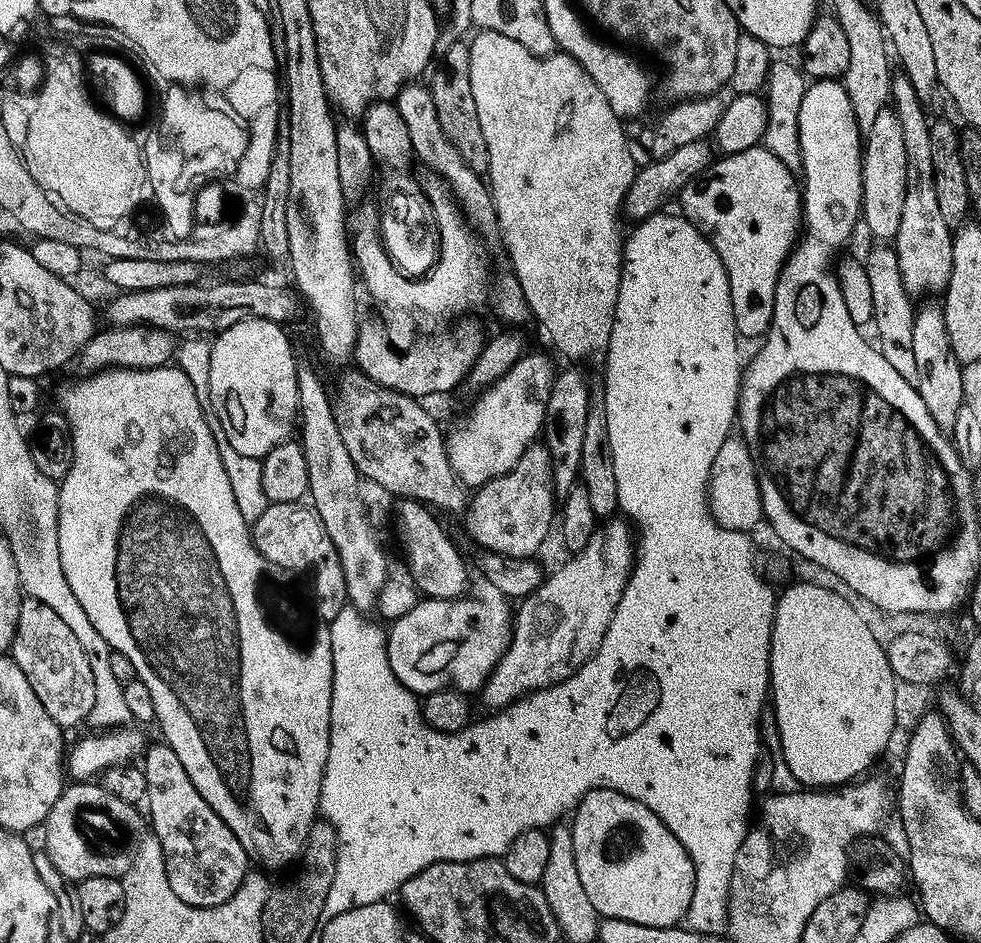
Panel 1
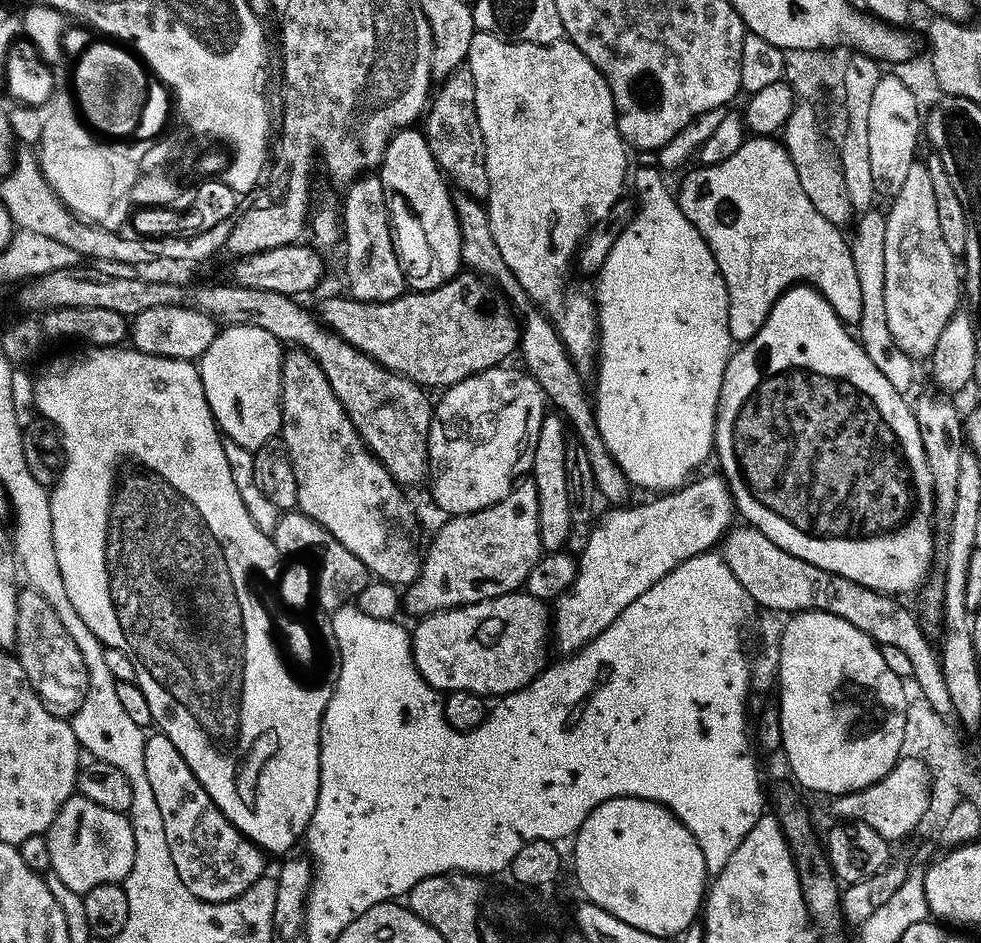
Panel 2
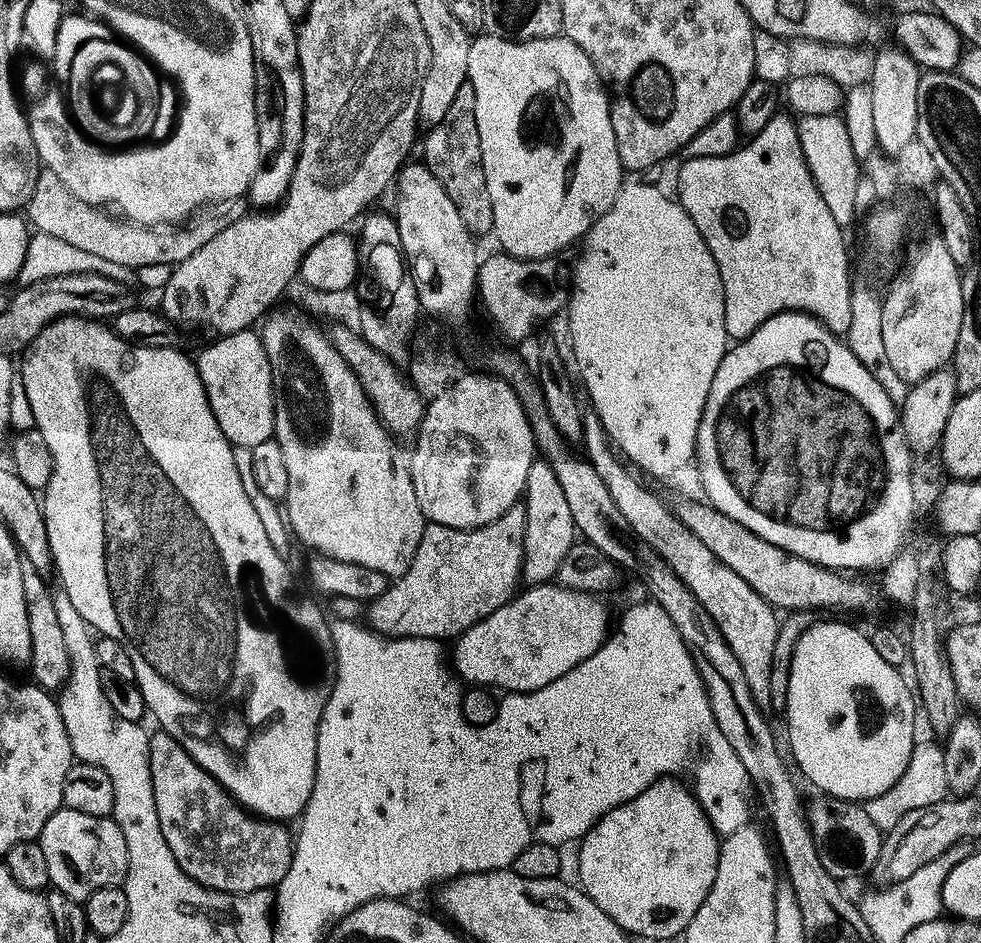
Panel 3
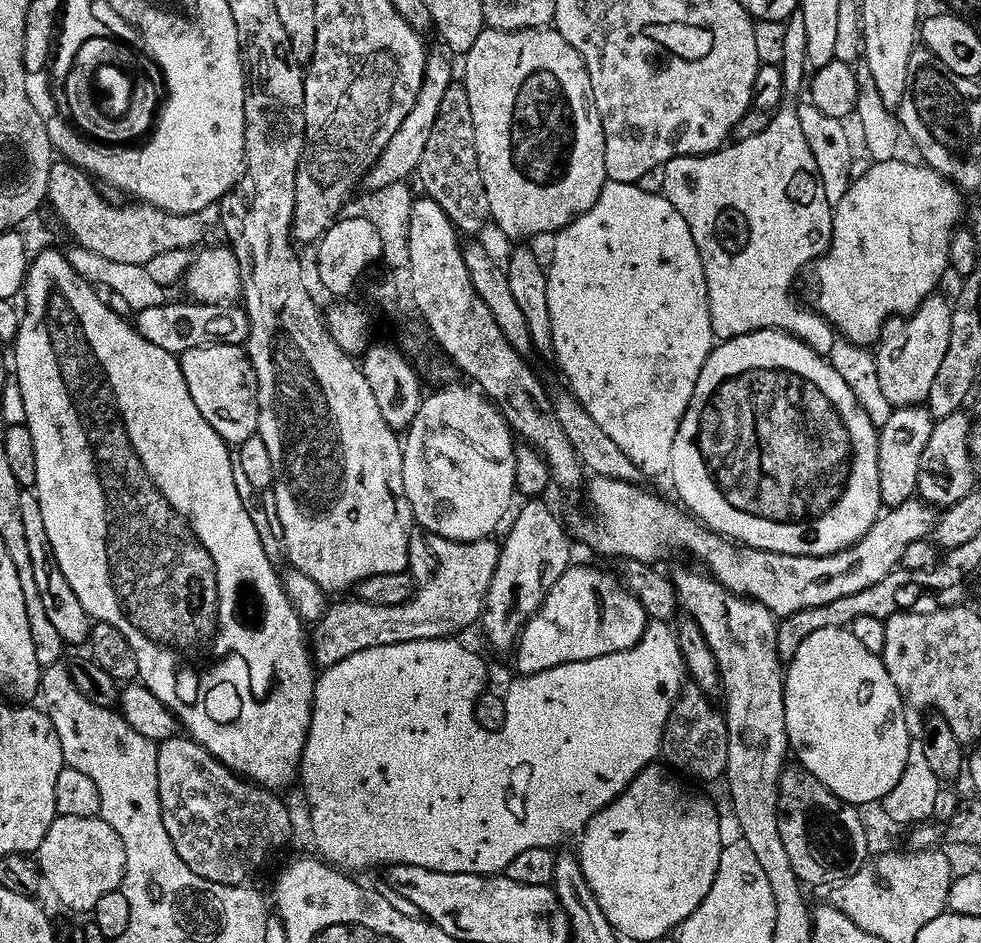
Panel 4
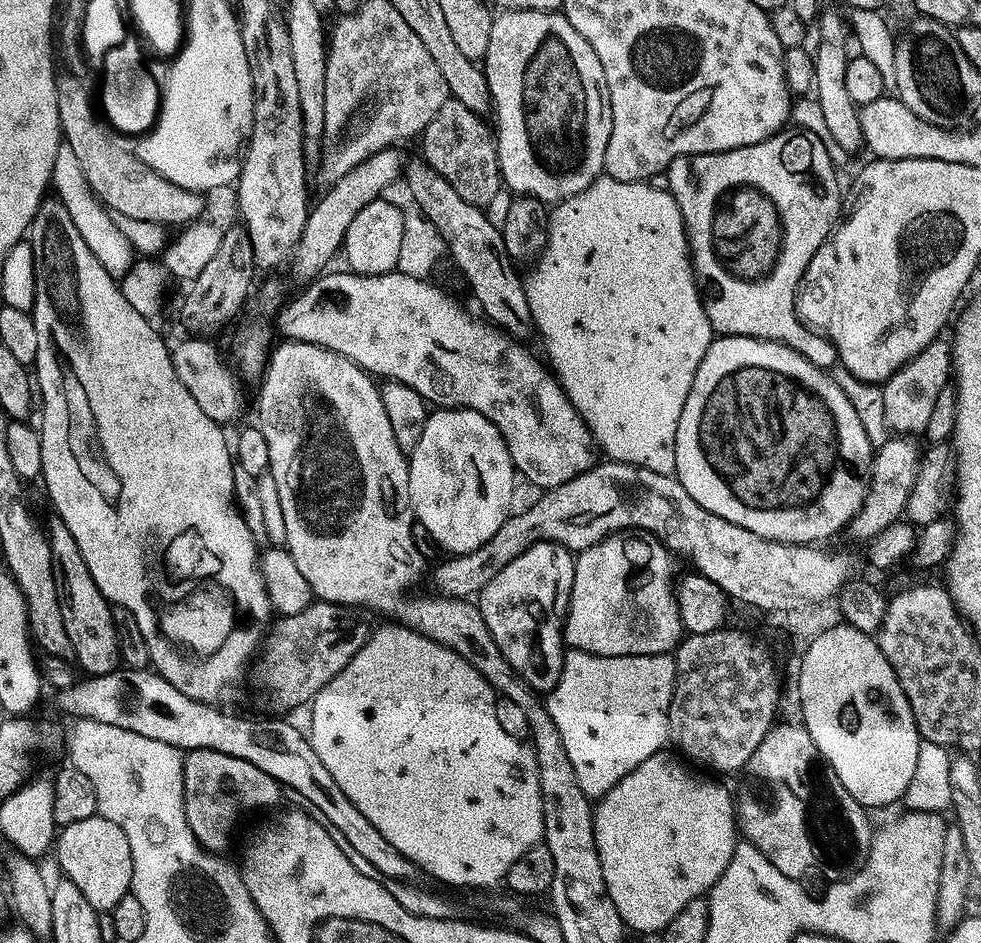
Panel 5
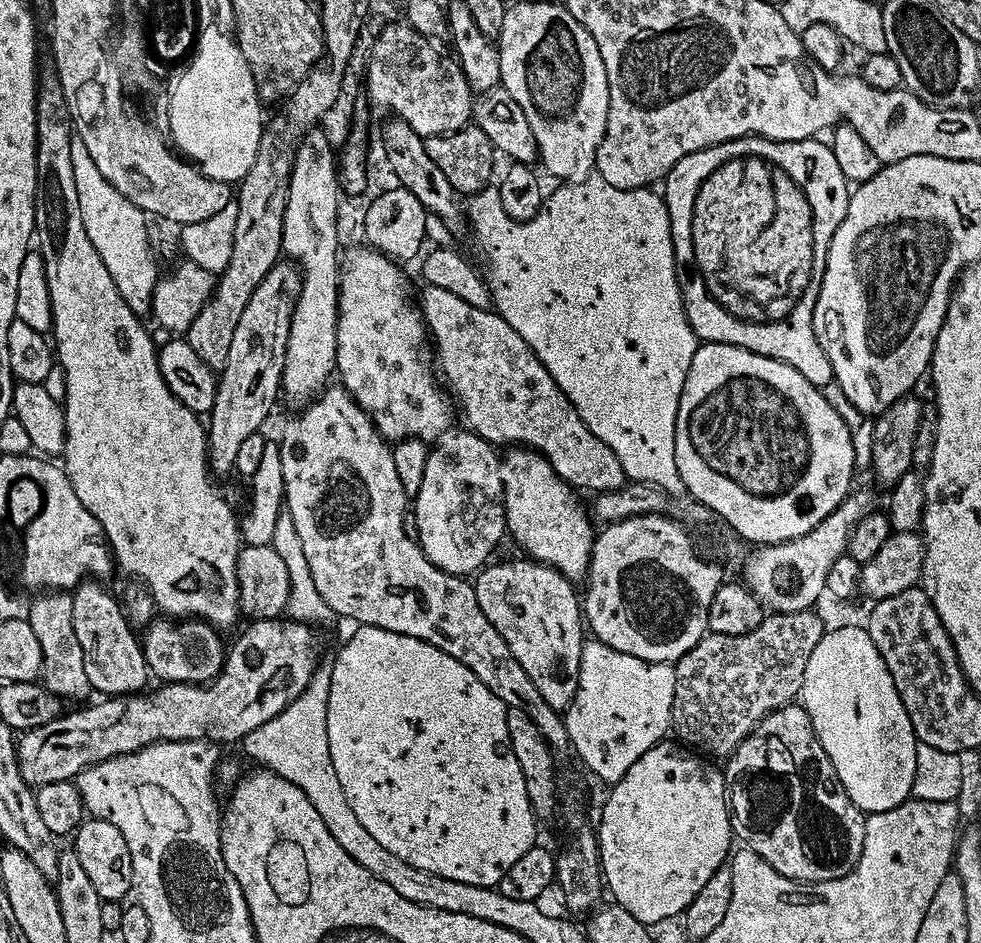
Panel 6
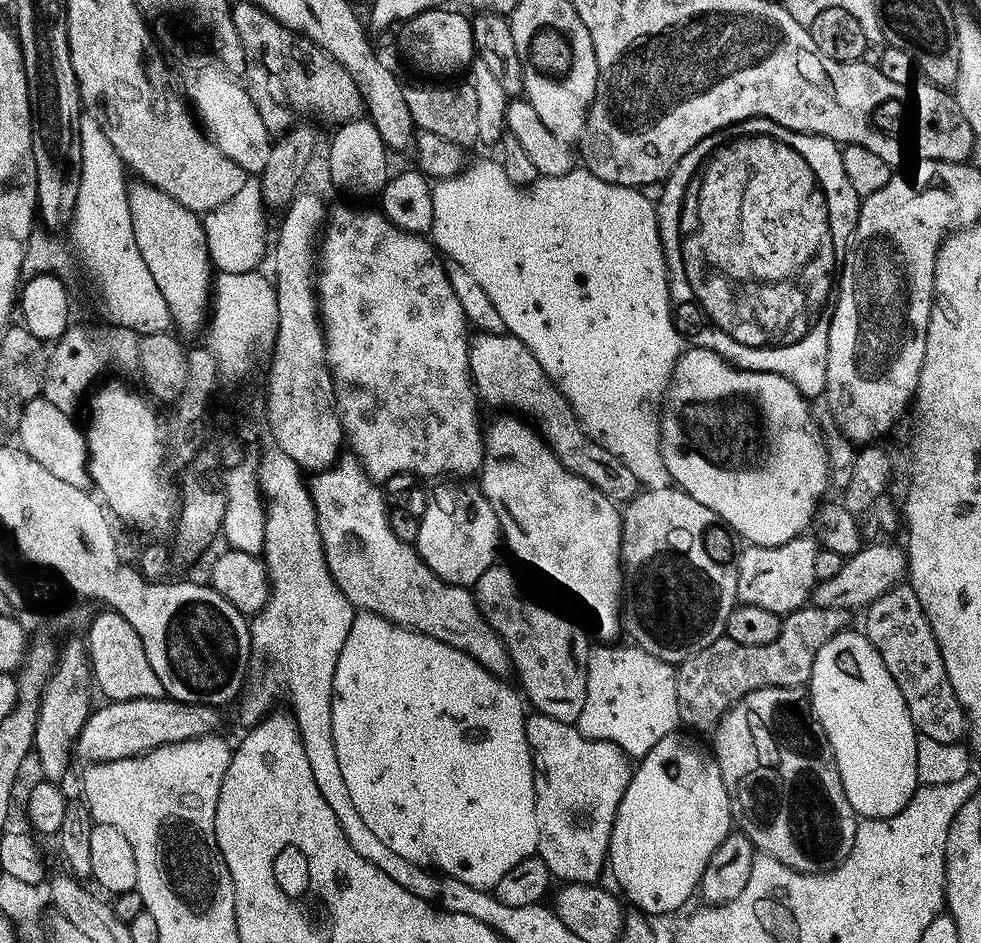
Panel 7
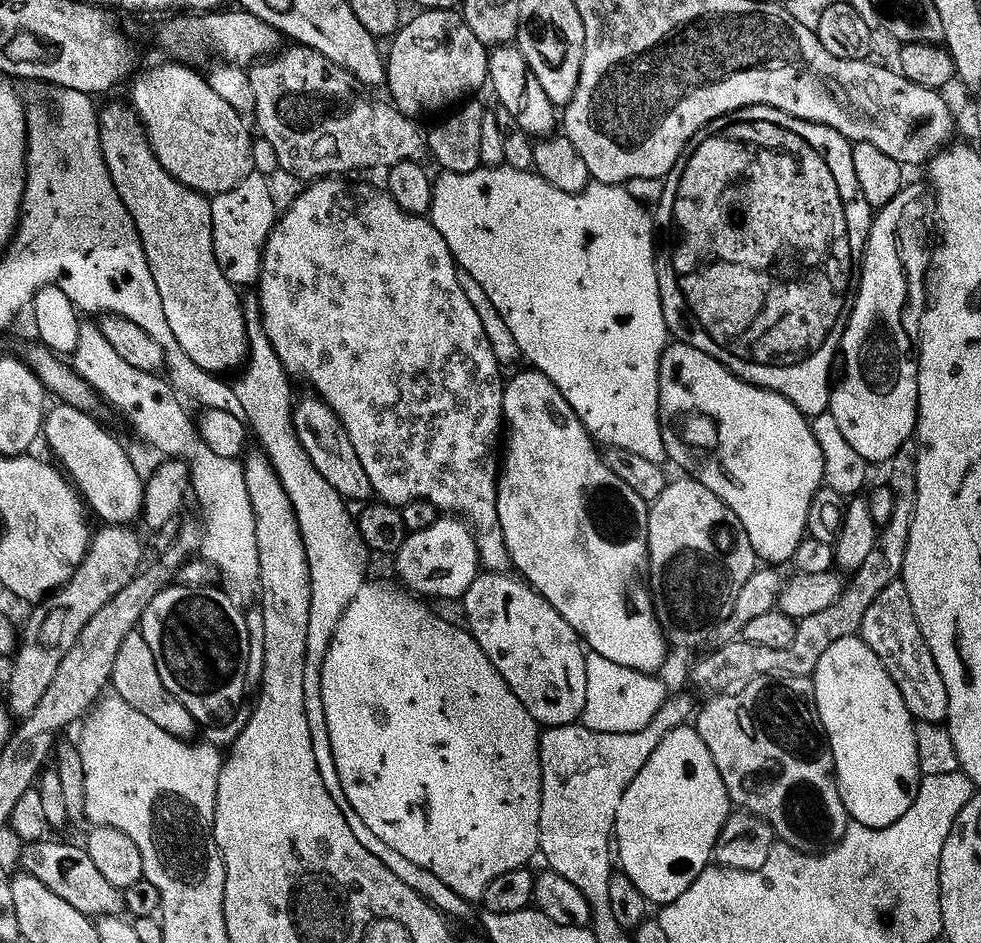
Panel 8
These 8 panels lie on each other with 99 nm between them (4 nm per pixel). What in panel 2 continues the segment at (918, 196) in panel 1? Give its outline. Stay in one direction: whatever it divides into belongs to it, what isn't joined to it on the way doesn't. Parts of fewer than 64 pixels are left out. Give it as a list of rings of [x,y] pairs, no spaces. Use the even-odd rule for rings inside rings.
[[[920,160],[912,163],[909,174],[902,188],[891,199],[890,210],[885,216],[885,303],[886,322],[889,323],[890,334],[897,346],[907,356],[913,358],[931,357],[938,346],[942,330],[946,328],[953,314],[959,311],[960,305],[960,272],[958,258],[948,249],[939,228],[938,210],[935,209],[934,186],[931,185],[930,172],[927,165]]]

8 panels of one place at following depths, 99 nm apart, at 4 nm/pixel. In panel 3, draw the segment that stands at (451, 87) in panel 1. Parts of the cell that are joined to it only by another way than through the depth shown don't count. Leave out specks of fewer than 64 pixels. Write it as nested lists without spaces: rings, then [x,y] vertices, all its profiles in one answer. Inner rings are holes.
[[[464,83],[458,86],[458,94],[446,110],[446,118],[438,126],[427,129],[424,140],[423,163],[442,182],[442,190],[450,194],[450,202],[458,210],[462,222],[474,234],[491,233],[494,222],[494,206],[490,206],[490,190],[486,190],[486,174],[482,170],[482,146],[478,142],[478,118],[474,114],[474,86]]]

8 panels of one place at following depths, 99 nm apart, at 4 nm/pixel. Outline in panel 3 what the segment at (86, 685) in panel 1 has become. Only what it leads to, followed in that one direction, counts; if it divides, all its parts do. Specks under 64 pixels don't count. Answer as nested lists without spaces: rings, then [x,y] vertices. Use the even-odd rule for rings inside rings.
[[[21,555],[20,565],[22,566],[22,590],[26,594],[26,610],[30,622],[30,642],[32,643],[32,668],[31,679],[45,690],[63,689],[72,674],[72,663],[66,646],[66,634],[62,634],[62,622],[60,621],[61,609],[56,609],[56,600],[48,589],[49,581],[34,566],[29,556]]]

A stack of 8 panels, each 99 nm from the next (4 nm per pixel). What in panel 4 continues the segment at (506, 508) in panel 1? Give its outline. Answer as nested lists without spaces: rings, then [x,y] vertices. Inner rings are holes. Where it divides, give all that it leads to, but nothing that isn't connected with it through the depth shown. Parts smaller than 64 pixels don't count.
[[[429,535],[428,552],[436,559],[436,569],[429,580],[420,580],[416,594],[405,604],[398,606],[378,606],[359,598],[344,600],[341,604],[333,603],[324,618],[315,625],[316,633],[311,633],[310,648],[314,653],[317,665],[331,666],[350,658],[350,654],[358,654],[362,650],[370,650],[374,646],[390,646],[398,642],[414,642],[415,640],[442,640],[455,637],[456,632],[468,628],[484,615],[484,600],[488,597],[496,567],[500,562],[502,548],[495,539],[486,540],[451,540],[445,536]]]

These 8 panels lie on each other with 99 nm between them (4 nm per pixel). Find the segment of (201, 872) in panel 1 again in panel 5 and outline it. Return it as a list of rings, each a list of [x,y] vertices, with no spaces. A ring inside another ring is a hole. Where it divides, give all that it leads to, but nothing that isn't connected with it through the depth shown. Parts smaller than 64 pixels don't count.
[[[193,748],[184,758],[184,809],[186,822],[204,851],[224,854],[232,844],[232,831],[247,812],[272,808],[286,795],[285,789],[266,770],[258,770],[242,758],[218,750]]]

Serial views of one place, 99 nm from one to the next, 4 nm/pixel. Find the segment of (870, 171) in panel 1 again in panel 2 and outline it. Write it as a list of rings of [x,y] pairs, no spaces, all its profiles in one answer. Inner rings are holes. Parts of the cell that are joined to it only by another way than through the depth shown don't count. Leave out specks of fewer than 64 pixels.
[[[881,75],[871,95],[872,145],[870,146],[871,173],[874,186],[881,197],[892,198],[902,188],[912,163],[918,160],[916,147],[922,144],[922,112],[916,105],[916,96],[904,80],[896,76]],[[920,124],[920,128],[919,128]],[[885,140],[888,144],[880,144]],[[908,140],[908,144],[906,143]]]

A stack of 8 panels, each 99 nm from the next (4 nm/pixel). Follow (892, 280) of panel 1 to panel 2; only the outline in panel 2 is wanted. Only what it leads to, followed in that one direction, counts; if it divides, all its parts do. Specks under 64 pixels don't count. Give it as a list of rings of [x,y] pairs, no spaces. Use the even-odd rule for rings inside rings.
[[[871,210],[862,213],[855,221],[856,233],[851,233],[852,257],[854,270],[858,270],[858,283],[862,290],[862,318],[858,325],[858,339],[860,345],[866,350],[870,362],[886,374],[890,386],[901,394],[908,394],[912,388],[912,379],[916,376],[913,357],[900,349],[890,334],[889,323],[886,322],[885,303],[885,239],[887,218],[883,211]]]

